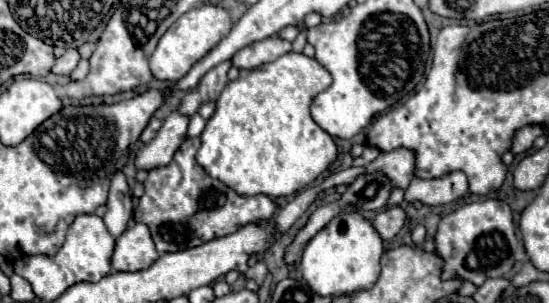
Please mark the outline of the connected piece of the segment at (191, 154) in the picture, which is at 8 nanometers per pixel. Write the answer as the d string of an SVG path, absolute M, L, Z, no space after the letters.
M188 137L174 153L172 161L164 167L148 171L144 181L144 197L134 209L134 219L146 223L158 253L184 251L218 237L226 237L244 225L268 221L274 217L278 205L268 195L240 197L222 181L212 179L196 161L200 137Z

